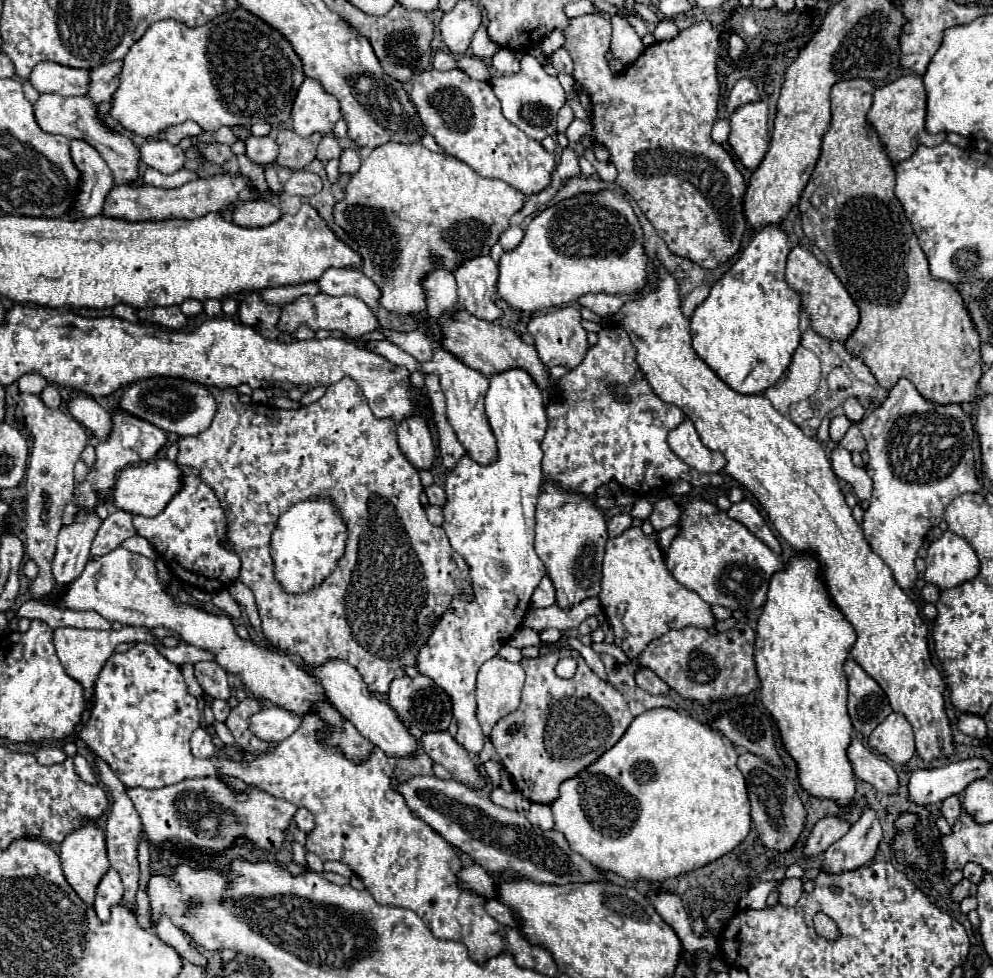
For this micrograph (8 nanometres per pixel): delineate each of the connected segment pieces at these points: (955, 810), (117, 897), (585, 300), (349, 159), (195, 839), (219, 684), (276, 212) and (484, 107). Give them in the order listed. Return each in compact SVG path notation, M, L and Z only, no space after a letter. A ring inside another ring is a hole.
M948 797L948 799L942 803L942 815L946 817L946 821L948 821L950 825L954 825L954 821L956 821L958 815L960 815L960 811L962 811L962 805L960 805L958 797Z
M110 869L98 883L98 889L96 889L96 899L94 899L94 909L96 909L96 915L100 921L108 921L110 919L110 907L112 905L118 905L122 903L122 881L120 881L120 875Z
M588 293L588 295L580 297L578 303L582 307L594 311L600 317L610 317L624 305L624 299L618 295L608 295L608 293Z
M344 149L340 155L340 171L354 175L360 169L360 157L352 149Z
M218 777L184 779L180 783L160 789L128 789L136 811L142 817L146 839L152 847L170 843L174 855L184 855L192 849L202 855L222 855L238 839L248 839L266 853L278 853L286 839L286 829L296 813L296 805L286 799L276 799L258 787L246 787L244 791L232 789ZM246 793L246 801L238 801L236 795Z
M214 661L196 663L194 675L196 675L200 687L204 689L204 693L208 693L210 697L214 697L214 699L230 697L230 685L228 685L226 671L218 663L214 663Z
M254 199L238 205L232 213L232 221L242 227L266 227L282 217L280 207L270 199Z
M430 69L416 73L410 83L412 91L408 95L416 105L426 133L430 133L448 155L464 161L482 177L500 179L526 195L538 193L550 183L556 165L554 155L502 115L500 101L486 81L470 79L460 69Z

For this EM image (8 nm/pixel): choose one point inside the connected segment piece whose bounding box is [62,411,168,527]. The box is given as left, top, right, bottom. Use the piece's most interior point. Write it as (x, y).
(118, 451)

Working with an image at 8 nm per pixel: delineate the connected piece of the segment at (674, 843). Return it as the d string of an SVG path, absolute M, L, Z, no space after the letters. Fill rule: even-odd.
M674 709L644 711L642 715L634 717L634 721L630 723L624 737L610 751L606 751L594 765L590 765L582 773L578 773L578 777L562 783L560 797L552 805L552 813L554 813L554 821L556 821L554 829L564 833L570 847L576 853L580 853L584 859L588 859L592 865L596 865L604 871L618 873L624 879L666 881L670 877L678 877L682 873L690 873L694 869L700 869L702 865L708 865L708 863L716 861L718 857L730 853L732 849L736 849L746 839L746 835L750 831L750 825L752 825L752 821L750 821L750 799L748 799L744 775L740 773L736 761L738 761L738 753L736 753L734 745L724 735L710 729L706 723L700 723L698 719L692 719L690 715L678 713Z

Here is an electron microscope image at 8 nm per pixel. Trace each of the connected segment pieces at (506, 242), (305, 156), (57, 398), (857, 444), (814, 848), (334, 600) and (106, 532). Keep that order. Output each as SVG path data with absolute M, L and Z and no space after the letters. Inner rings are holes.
M508 227L502 235L500 235L500 245L504 247L504 251L510 251L510 249L514 249L514 247L518 247L520 245L520 241L522 241L522 237L524 237L524 231L522 231L522 227Z
M292 129L278 131L278 137L276 137L276 143L280 147L280 153L276 159L278 165L290 167L292 171L308 167L316 157L316 147L320 139L322 139L320 133L314 133L310 137L300 137Z
M48 385L48 387L42 391L40 399L42 399L48 407L52 407L52 409L58 409L58 407L62 405L62 395L58 393L58 389L56 389L54 385Z
M852 425L848 429L848 433L844 435L844 439L838 445L848 449L848 451L858 451L858 453L862 453L866 449L866 441L864 441L864 437L862 437L862 433L860 433L860 429L856 425Z
M836 815L822 817L810 831L810 837L804 847L804 855L812 857L812 855L824 853L832 843L842 839L848 831L850 831L850 823L842 821L840 817L836 817Z
M350 377L330 385L316 403L292 411L268 405L258 407L256 403L244 405L234 387L210 387L210 391L218 401L214 421L206 431L178 441L180 453L176 463L196 469L200 479L216 493L228 519L228 547L234 549L242 561L238 581L256 597L262 633L274 647L300 655L308 667L320 667L328 659L340 659L358 669L372 693L388 693L392 679L404 675L402 667L414 665L420 645L426 643L434 619L448 609L450 597L458 591L472 595L466 561L450 547L444 529L426 519L420 503L424 487L418 469L398 447L396 423L392 419L376 419L362 389ZM316 495L336 501L350 529L350 537L346 553L342 561L338 561L338 569L314 589L314 593L294 597L282 593L274 581L270 533L280 513Z
M114 511L112 515L108 515L106 521L102 521L96 539L92 543L90 549L90 557L104 557L106 553L110 553L112 549L120 547L120 543L126 537L132 537L134 533L134 525L132 525L132 515L126 511Z

